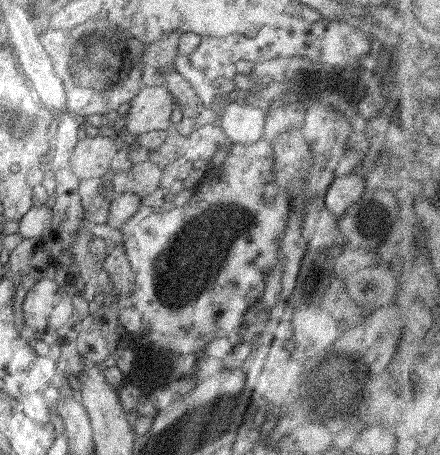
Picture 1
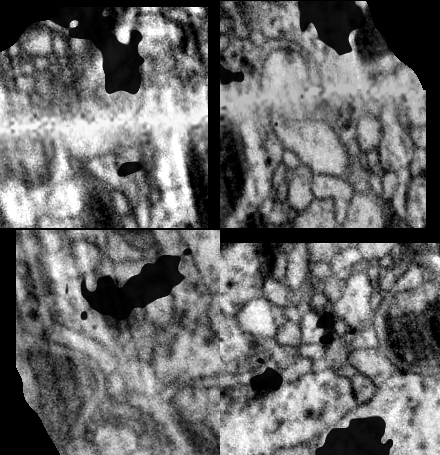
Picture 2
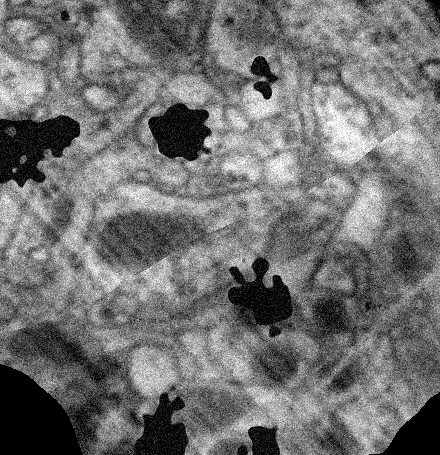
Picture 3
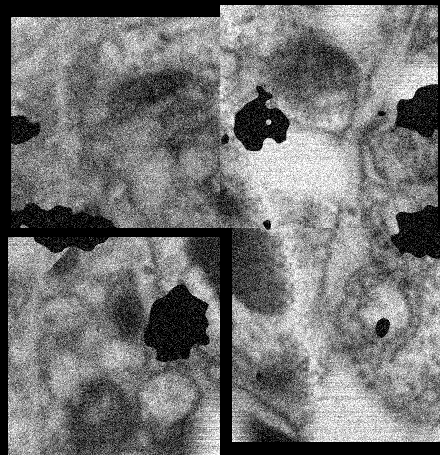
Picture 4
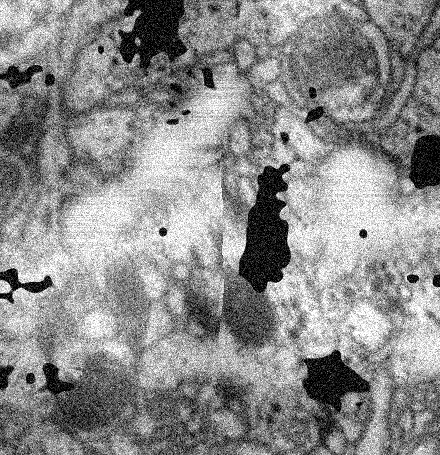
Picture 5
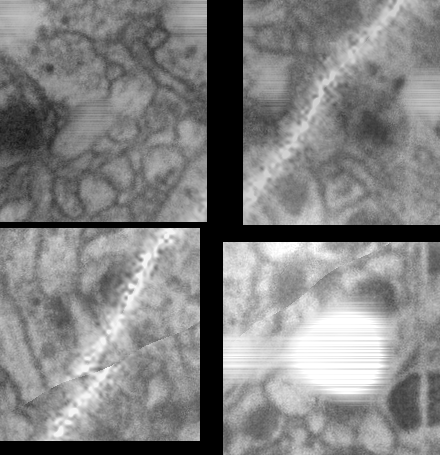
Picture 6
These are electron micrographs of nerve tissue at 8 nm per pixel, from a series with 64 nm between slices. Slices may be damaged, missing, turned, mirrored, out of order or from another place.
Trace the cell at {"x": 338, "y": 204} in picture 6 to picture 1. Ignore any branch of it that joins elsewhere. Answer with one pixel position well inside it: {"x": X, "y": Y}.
{"x": 343, "y": 192}

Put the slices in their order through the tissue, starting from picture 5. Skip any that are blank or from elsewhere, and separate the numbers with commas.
5, 2, 4, 1, 3, 6

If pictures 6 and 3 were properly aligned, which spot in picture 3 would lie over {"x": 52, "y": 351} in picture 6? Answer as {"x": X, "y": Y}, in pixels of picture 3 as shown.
{"x": 32, "y": 234}

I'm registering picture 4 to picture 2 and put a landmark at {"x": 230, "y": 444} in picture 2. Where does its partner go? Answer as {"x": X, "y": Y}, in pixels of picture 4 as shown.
{"x": 118, "y": 54}

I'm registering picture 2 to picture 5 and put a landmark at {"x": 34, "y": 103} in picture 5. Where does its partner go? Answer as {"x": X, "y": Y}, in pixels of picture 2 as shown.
{"x": 146, "y": 425}

